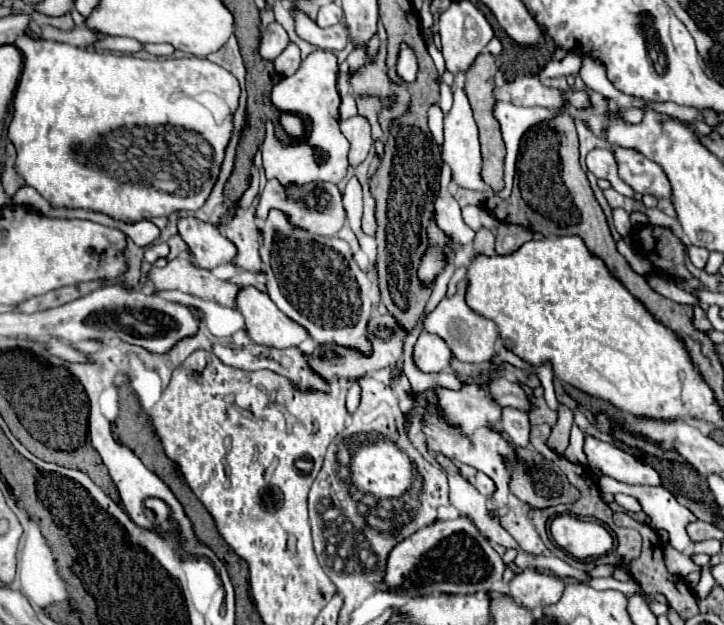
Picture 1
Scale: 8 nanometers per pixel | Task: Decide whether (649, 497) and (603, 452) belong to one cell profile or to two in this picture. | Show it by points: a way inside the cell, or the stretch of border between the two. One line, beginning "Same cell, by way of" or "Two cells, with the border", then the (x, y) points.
Two cells, with the border (607, 479), (612, 480), (616, 483), (634, 484), (639, 486), (657, 487), (662, 485)

